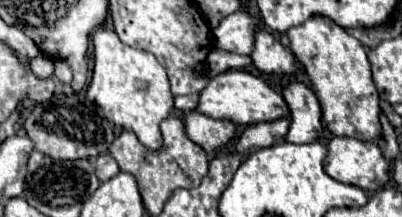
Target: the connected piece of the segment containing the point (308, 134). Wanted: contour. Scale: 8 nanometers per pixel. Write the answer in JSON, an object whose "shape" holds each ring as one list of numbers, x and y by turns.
{"shape":[[287,80,283,84,283,96,287,98,293,114,287,140,295,144,307,144,319,138,323,130,321,110,311,88,299,80]]}

